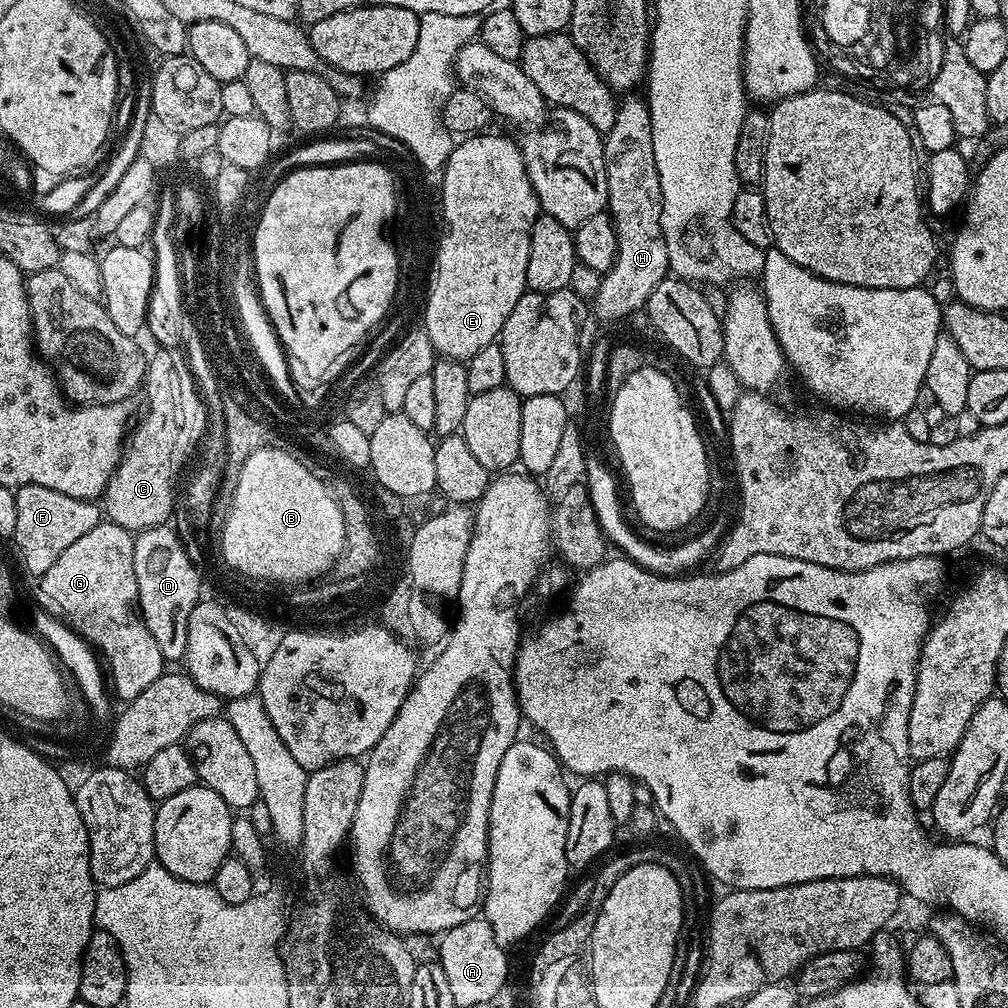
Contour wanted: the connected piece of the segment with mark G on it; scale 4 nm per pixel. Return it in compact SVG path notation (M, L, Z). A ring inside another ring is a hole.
M102 522L94 526L87 534L82 534L78 542L74 542L46 570L46 574L38 577L40 584L39 607L43 608L50 615L59 617L60 621L73 629L92 646L102 657L106 665L107 675L110 677L110 688L120 702L127 702L138 698L150 682L154 682L166 671L166 661L162 656L154 637L147 629L140 609L137 605L139 598L138 582L134 574L134 536L127 532L122 526L111 522Z

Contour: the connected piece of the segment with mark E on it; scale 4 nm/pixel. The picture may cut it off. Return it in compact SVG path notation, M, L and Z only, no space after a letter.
M469 135L467 138L461 139L453 147L450 158L446 161L442 169L444 181L440 184L440 190L438 189L438 199L443 209L442 224L444 229L446 227L448 229L442 232L438 240L438 247L434 252L434 272L436 270L436 277L433 278L432 289L428 292L428 305L426 302L422 308L422 317L424 316L422 327L426 335L430 338L437 357L446 360L467 362L470 358L474 358L474 354L478 354L478 350L482 350L482 346L490 346L491 344L497 343L506 318L510 318L510 310L514 310L514 306L518 306L518 298L524 296L528 287L528 283L526 282L526 262L530 262L530 234L532 233L532 227L534 226L536 217L541 215L540 203L530 186L530 178L526 174L526 166L520 153L520 144L517 141L512 141L508 136L488 135Z

